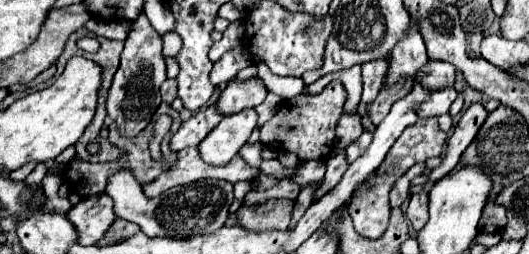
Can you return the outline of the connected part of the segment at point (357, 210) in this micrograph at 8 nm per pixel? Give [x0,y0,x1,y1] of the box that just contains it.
[349,118,447,238]

